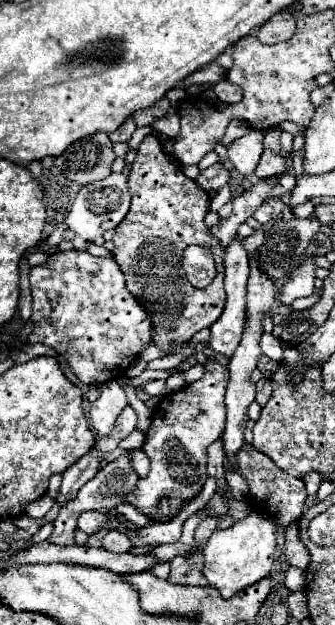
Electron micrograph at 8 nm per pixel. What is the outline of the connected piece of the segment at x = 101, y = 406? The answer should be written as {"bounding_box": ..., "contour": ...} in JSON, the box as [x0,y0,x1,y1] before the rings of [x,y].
{"bounding_box":[90,382,128,438],"contour":[[[118,382],[102,384],[102,394],[90,408],[90,420],[92,420],[92,426],[98,434],[98,438],[104,438],[114,430],[116,418],[118,418],[122,406],[126,406],[126,404],[128,404],[126,394]]]}

